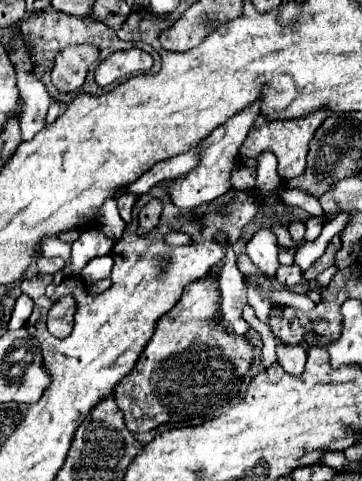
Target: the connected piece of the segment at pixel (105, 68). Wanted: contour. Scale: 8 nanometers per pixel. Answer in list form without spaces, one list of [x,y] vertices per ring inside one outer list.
[[[140,49],[120,51],[102,60],[102,64],[98,64],[98,68],[94,70],[94,80],[98,86],[108,86],[112,80],[146,74],[152,64],[152,56]]]

